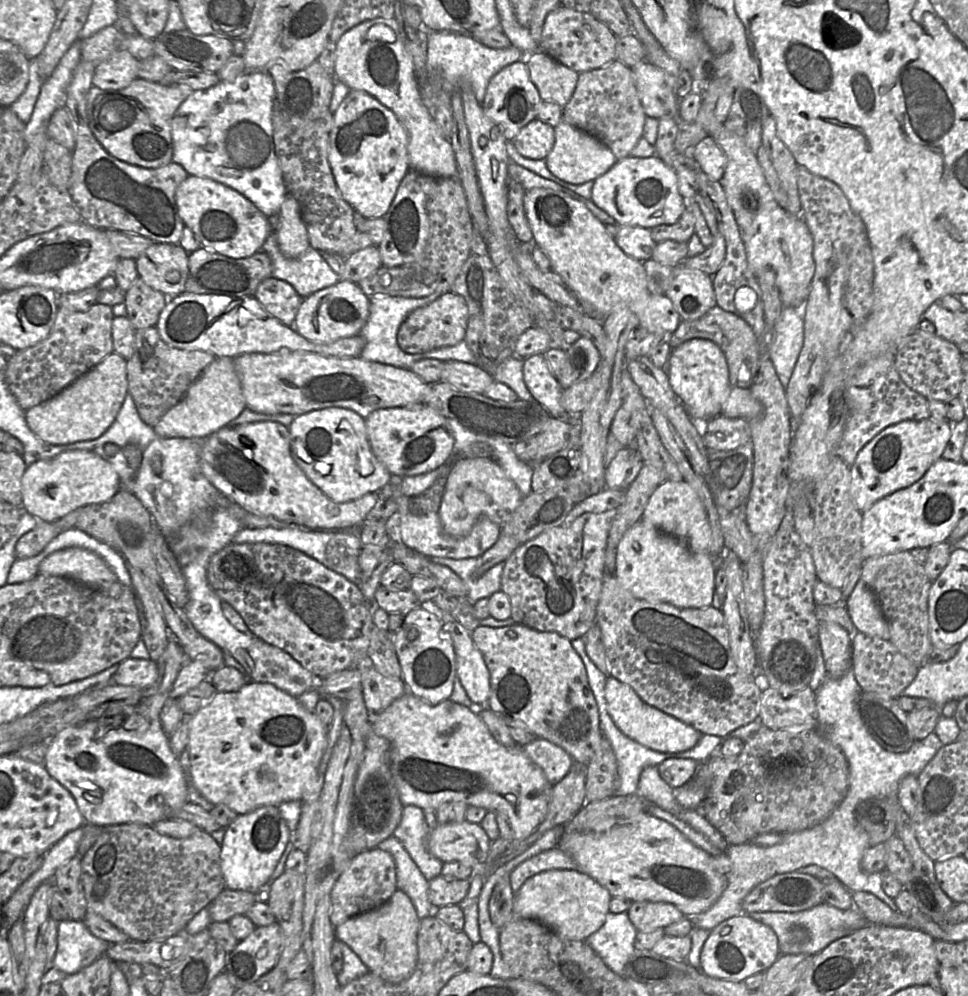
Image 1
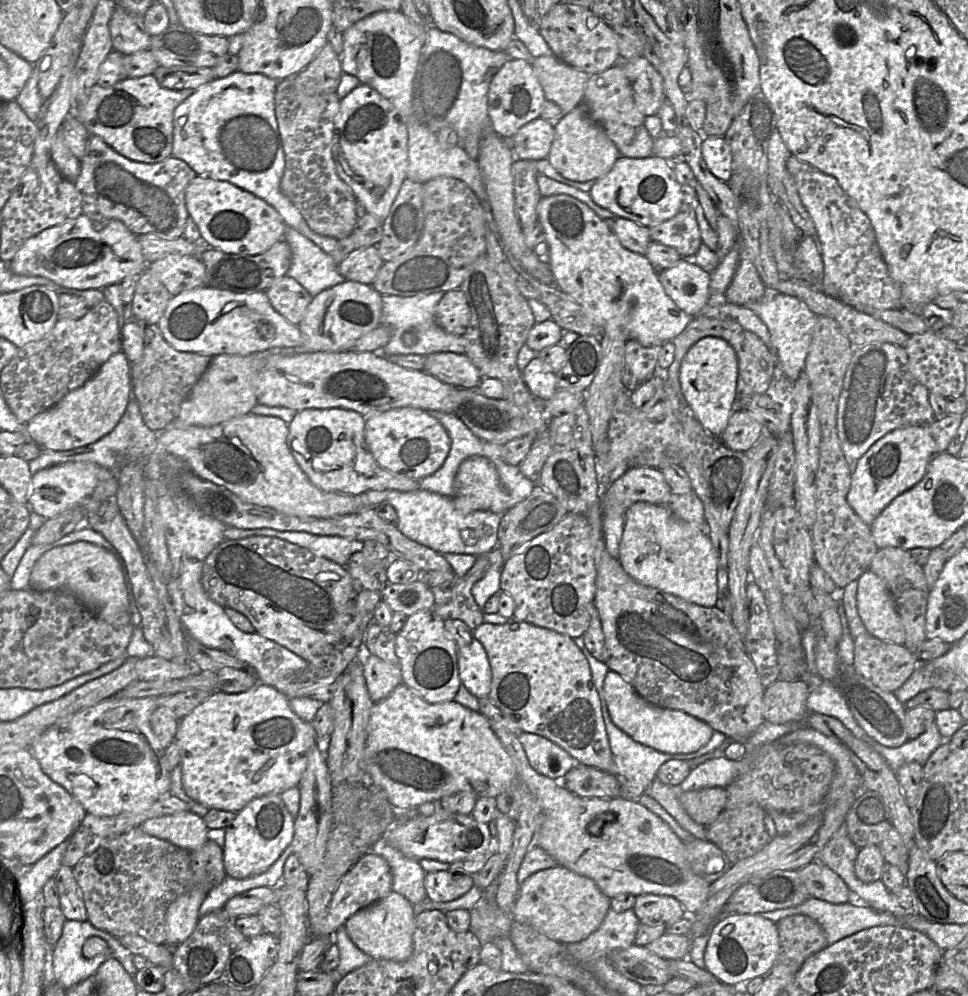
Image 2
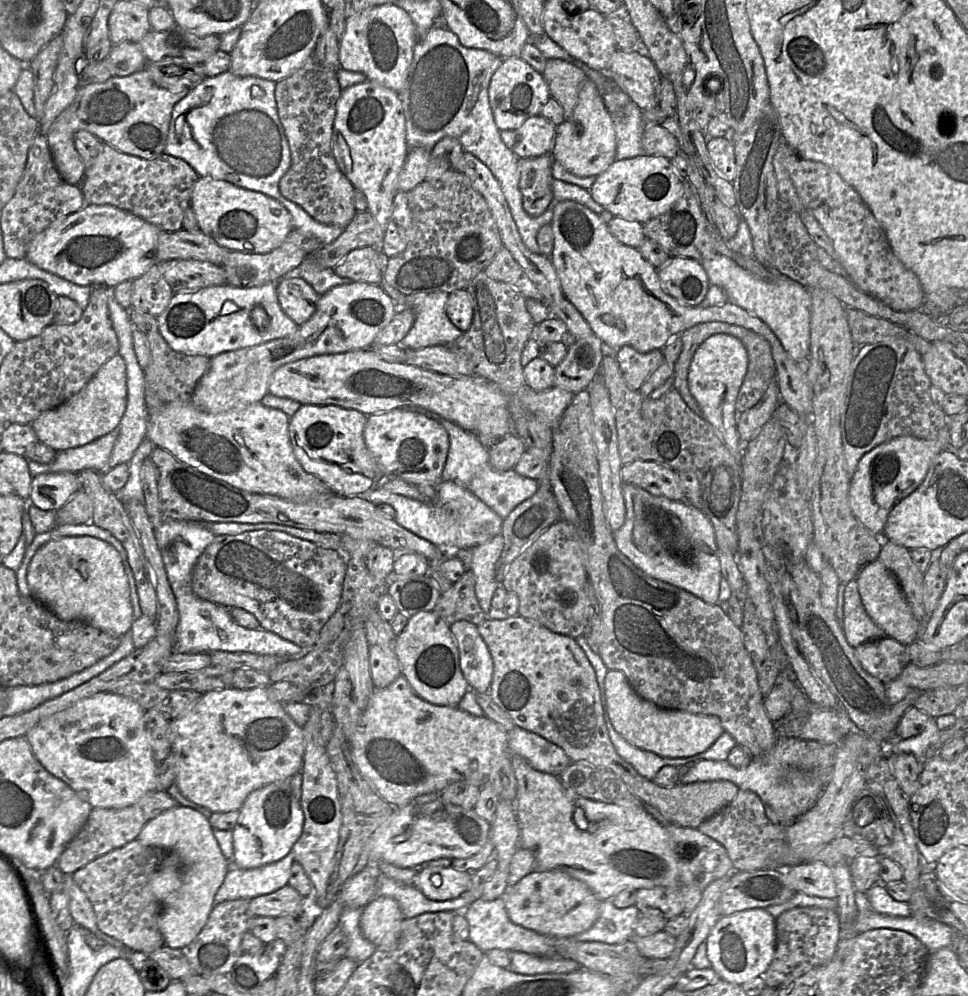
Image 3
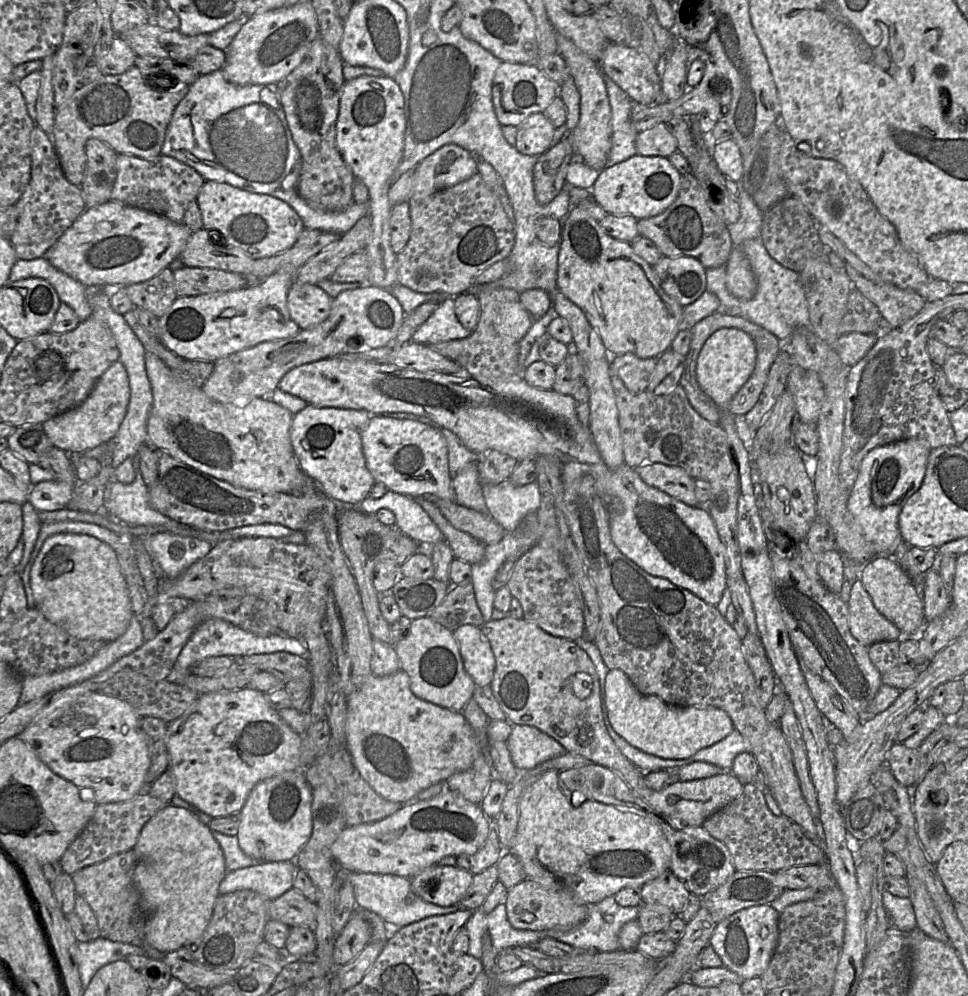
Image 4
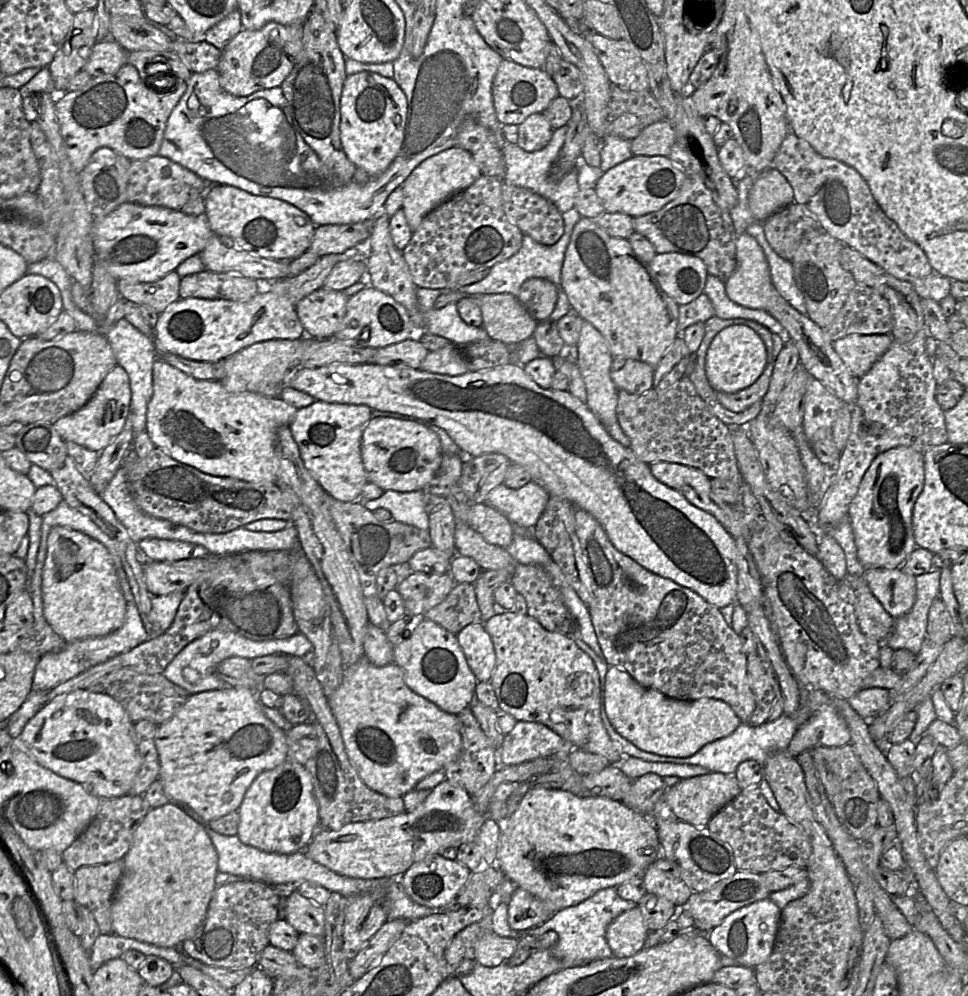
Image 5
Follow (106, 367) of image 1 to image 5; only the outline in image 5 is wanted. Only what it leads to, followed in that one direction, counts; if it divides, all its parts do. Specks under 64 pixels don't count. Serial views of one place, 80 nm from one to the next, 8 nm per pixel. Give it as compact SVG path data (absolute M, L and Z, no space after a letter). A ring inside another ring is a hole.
M115 365L102 380L90 400L76 412L61 417L53 427L65 442L74 442L93 451L102 451L121 431L129 414L130 381L127 372Z

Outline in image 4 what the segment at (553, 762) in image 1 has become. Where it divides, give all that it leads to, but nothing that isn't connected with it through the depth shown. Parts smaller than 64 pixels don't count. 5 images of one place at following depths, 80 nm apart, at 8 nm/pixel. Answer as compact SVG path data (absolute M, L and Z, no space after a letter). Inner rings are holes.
M520 724L512 725L507 746L518 771L534 768L566 751L557 740L538 728Z

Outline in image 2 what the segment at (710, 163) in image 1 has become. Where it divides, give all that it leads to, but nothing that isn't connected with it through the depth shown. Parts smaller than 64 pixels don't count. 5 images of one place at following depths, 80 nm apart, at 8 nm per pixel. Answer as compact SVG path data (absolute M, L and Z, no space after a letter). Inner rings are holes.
M722 136L705 137L701 152L709 171L717 179L727 182L732 175L732 153L725 138Z

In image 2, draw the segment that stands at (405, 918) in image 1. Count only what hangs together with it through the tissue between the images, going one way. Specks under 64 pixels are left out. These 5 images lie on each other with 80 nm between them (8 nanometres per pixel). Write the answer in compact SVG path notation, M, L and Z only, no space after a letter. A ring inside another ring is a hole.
M391 892L384 899L350 917L344 926L353 943L373 959L402 962L413 953L415 917L413 905L401 894Z

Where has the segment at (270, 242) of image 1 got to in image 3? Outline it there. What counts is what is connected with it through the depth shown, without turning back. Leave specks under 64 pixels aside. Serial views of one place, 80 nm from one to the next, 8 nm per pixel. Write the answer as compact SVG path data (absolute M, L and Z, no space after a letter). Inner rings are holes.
M314 256L306 257L296 268L296 275L306 281L320 296L340 285L353 282L339 277L333 269L323 268L314 260Z

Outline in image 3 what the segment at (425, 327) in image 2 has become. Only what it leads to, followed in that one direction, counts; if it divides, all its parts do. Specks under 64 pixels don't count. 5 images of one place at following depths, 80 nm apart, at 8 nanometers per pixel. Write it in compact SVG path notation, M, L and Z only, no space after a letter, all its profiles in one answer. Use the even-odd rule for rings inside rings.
M381 284L381 288L395 302L398 308L397 311L400 308L409 308L414 313L415 320L413 326L399 343L405 350L414 351L430 346L449 345L463 334L462 331L451 323L445 312L445 304L450 293L433 292L405 296L386 284Z

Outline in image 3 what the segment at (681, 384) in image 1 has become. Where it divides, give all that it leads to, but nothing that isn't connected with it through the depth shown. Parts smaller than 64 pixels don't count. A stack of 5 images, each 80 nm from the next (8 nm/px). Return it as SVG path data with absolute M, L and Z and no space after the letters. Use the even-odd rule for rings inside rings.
M713 334L696 349L688 373L688 386L708 421L732 455L742 462L744 445L737 432L735 402L747 372L748 355L740 340L728 334Z

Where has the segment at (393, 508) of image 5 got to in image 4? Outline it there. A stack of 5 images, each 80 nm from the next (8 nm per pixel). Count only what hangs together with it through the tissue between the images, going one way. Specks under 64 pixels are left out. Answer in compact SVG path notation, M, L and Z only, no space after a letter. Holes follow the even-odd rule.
M388 490L378 499L366 497L359 509L375 515L380 509L388 509L395 515L395 524L422 547L432 546L444 540L443 533L425 509L412 497Z

